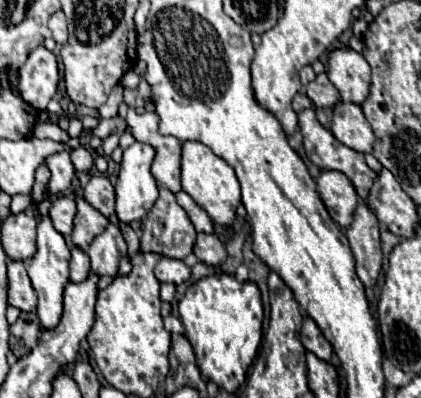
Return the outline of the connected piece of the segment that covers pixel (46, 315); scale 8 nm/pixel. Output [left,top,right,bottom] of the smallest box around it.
[29,216,71,328]

